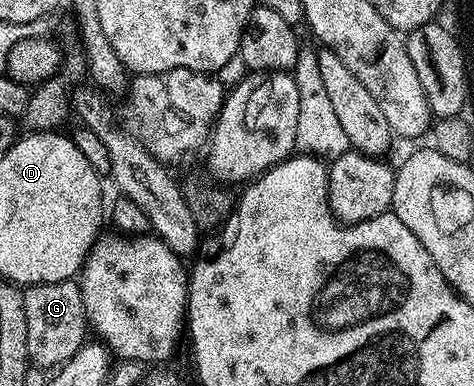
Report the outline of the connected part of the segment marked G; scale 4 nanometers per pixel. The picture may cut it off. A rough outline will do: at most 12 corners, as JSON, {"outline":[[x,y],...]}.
{"outline":[[79,281],[27,287],[31,365],[59,368],[90,334]]}

